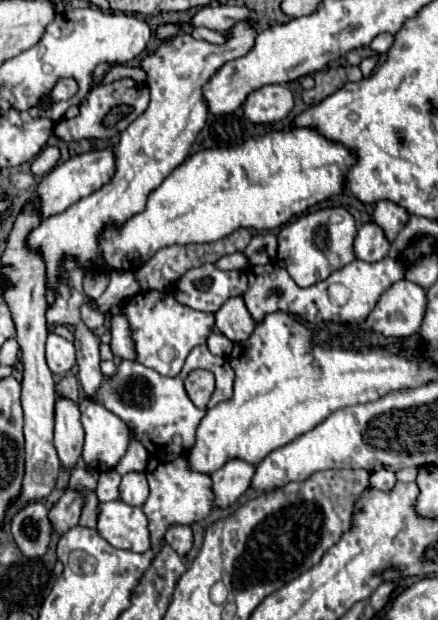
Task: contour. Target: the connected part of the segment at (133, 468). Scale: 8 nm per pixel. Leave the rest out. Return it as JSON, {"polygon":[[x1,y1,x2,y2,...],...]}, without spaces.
{"polygon":[[131,434,131,446,127,450,127,454,121,458,121,462,117,464,117,472,123,476,127,472,143,472,147,468,149,462,149,454,143,448,143,444]]}

